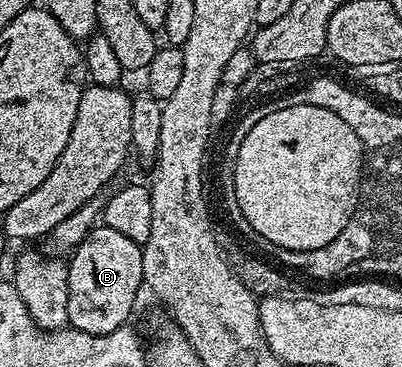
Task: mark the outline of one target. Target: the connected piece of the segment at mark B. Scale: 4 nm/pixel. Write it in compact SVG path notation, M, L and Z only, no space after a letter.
M96 225L66 264L68 271L68 324L79 331L104 335L124 326L135 307L143 282L143 249L129 237Z

